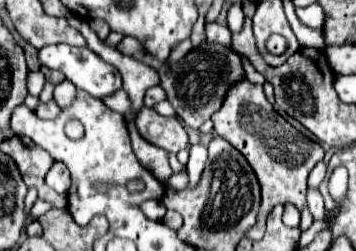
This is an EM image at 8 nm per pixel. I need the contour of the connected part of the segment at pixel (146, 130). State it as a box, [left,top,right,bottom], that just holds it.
[136,107,184,153]

